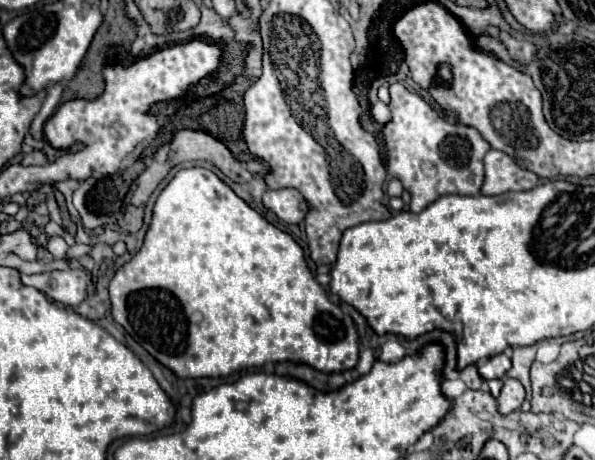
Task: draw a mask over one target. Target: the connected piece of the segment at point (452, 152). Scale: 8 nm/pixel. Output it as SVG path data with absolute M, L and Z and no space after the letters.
M398 82L390 86L390 96L392 120L384 126L388 148L386 168L410 192L410 210L422 212L446 194L476 196L484 182L484 154L490 150L490 144L474 128L446 122L430 104Z

